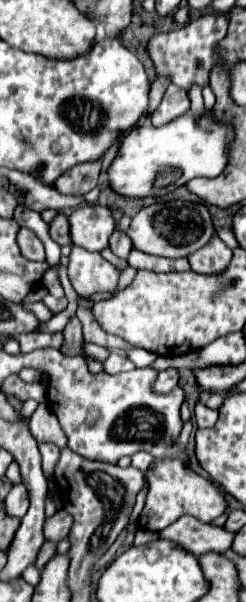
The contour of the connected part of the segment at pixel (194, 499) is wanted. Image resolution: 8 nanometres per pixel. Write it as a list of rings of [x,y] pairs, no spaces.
[[[168,458],[156,460],[154,468],[146,470],[146,482],[148,482],[146,504],[138,518],[138,526],[142,530],[160,532],[162,528],[170,526],[176,518],[184,514],[190,514],[202,522],[212,522],[214,518],[224,514],[224,508],[226,508],[224,494],[200,474],[186,470],[186,466],[180,460],[168,460]]]

